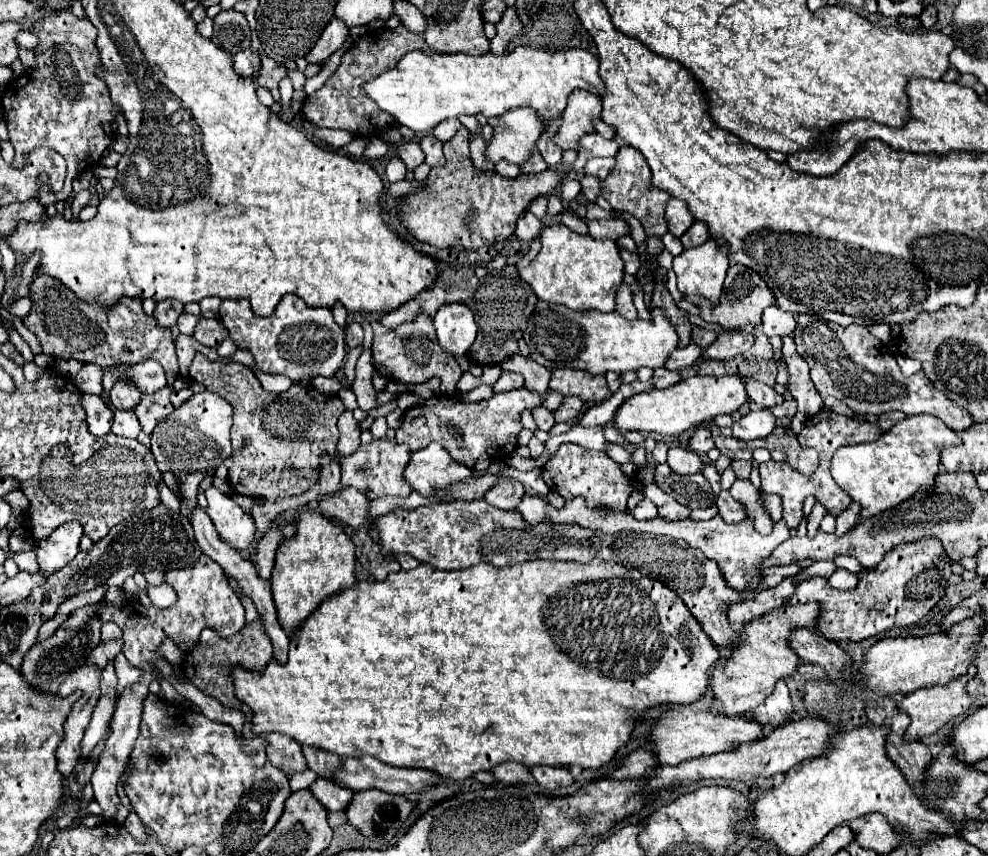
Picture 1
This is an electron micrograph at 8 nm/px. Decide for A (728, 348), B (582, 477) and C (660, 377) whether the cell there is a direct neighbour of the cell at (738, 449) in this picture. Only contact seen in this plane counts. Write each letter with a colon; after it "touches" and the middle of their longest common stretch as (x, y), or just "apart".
A: apart
B: apart
C: apart

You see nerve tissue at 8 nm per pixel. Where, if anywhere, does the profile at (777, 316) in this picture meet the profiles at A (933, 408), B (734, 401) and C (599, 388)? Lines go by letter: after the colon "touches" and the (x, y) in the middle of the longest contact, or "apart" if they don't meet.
A: touches (795, 325)
B: apart
C: apart

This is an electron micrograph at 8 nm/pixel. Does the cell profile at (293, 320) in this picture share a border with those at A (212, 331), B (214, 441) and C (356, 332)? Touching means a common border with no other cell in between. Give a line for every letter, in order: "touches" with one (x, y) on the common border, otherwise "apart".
A: touches (223, 326)
B: apart
C: touches (344, 340)

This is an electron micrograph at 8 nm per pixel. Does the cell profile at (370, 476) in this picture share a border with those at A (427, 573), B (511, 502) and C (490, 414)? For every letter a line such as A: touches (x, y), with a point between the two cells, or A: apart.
A: apart
B: apart
C: touches (402, 443)

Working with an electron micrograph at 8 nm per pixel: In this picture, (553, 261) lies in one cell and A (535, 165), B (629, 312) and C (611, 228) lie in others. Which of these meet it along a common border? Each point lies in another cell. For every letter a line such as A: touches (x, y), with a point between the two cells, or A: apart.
A: apart
B: touches (616, 296)
C: touches (601, 238)

